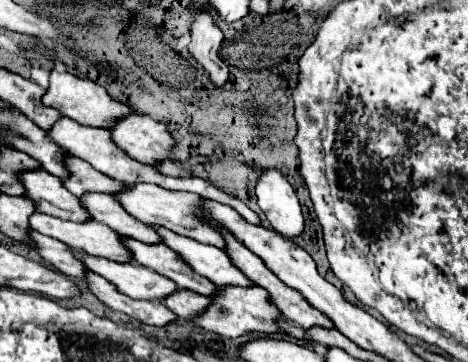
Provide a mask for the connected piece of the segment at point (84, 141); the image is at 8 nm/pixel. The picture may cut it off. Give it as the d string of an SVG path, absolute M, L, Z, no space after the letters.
M61 116L61 118L53 124L53 128L47 130L47 136L49 136L53 142L57 142L63 150L67 150L69 154L87 160L95 170L103 172L105 176L109 176L109 178L113 178L113 180L119 180L119 182L153 182L153 184L159 184L159 186L169 188L169 190L187 190L187 192L199 194L199 196L203 196L203 198L209 196L209 198L213 198L213 200L223 200L223 204L229 204L229 206L237 208L237 212L241 212L241 216L245 216L247 222L251 222L251 224L261 224L261 218L259 218L251 208L247 208L241 200L237 200L235 196L231 196L231 194L227 194L227 192L223 192L223 190L219 190L219 188L215 188L215 186L211 186L211 184L205 182L203 178L171 178L171 176L165 176L165 174L157 172L153 166L145 166L145 164L141 164L141 162L125 156L125 152L121 152L121 150L113 144L113 140L111 140L111 136L109 136L109 132L107 132L105 128L81 126L81 124L73 122L73 120L69 120L67 116Z

